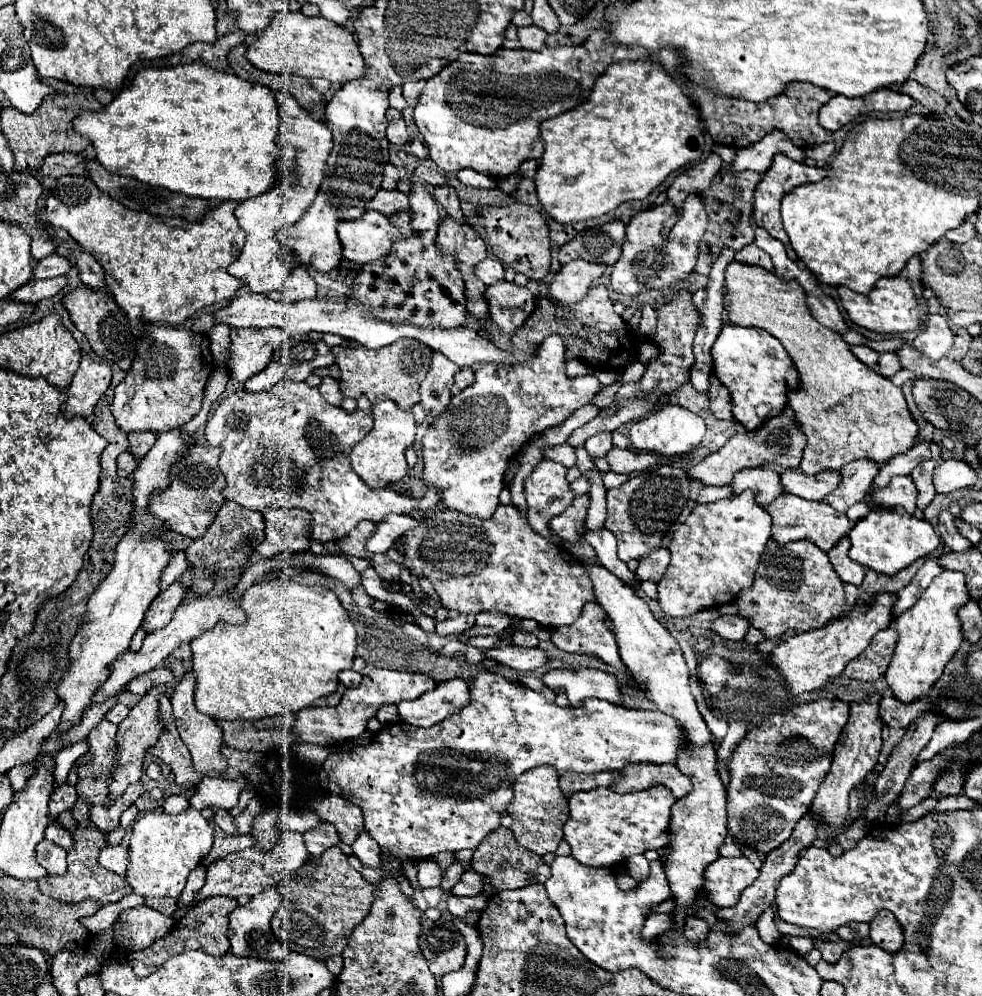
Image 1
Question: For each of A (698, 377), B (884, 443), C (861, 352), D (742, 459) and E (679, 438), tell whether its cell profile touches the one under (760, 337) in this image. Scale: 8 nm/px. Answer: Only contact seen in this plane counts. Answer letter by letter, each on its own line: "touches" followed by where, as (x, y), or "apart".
A: touches (712, 347)
B: touches (782, 346)
C: apart
D: touches (779, 414)
E: apart

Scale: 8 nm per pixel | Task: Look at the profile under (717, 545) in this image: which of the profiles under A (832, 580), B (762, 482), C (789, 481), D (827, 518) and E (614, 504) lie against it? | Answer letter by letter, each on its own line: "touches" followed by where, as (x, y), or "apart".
A: touches (754, 573)
B: touches (751, 495)
C: apart
D: touches (771, 521)
E: touches (671, 536)

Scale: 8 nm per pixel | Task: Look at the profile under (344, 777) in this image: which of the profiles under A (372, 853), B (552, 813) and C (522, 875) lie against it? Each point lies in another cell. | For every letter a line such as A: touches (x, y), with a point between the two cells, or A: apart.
A: touches (372, 837)
B: touches (524, 773)
C: touches (486, 835)

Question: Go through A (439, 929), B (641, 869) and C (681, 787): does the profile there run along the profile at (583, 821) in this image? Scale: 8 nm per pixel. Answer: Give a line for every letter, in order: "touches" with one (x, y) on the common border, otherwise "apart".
A: apart
B: touches (631, 856)
C: touches (645, 790)

